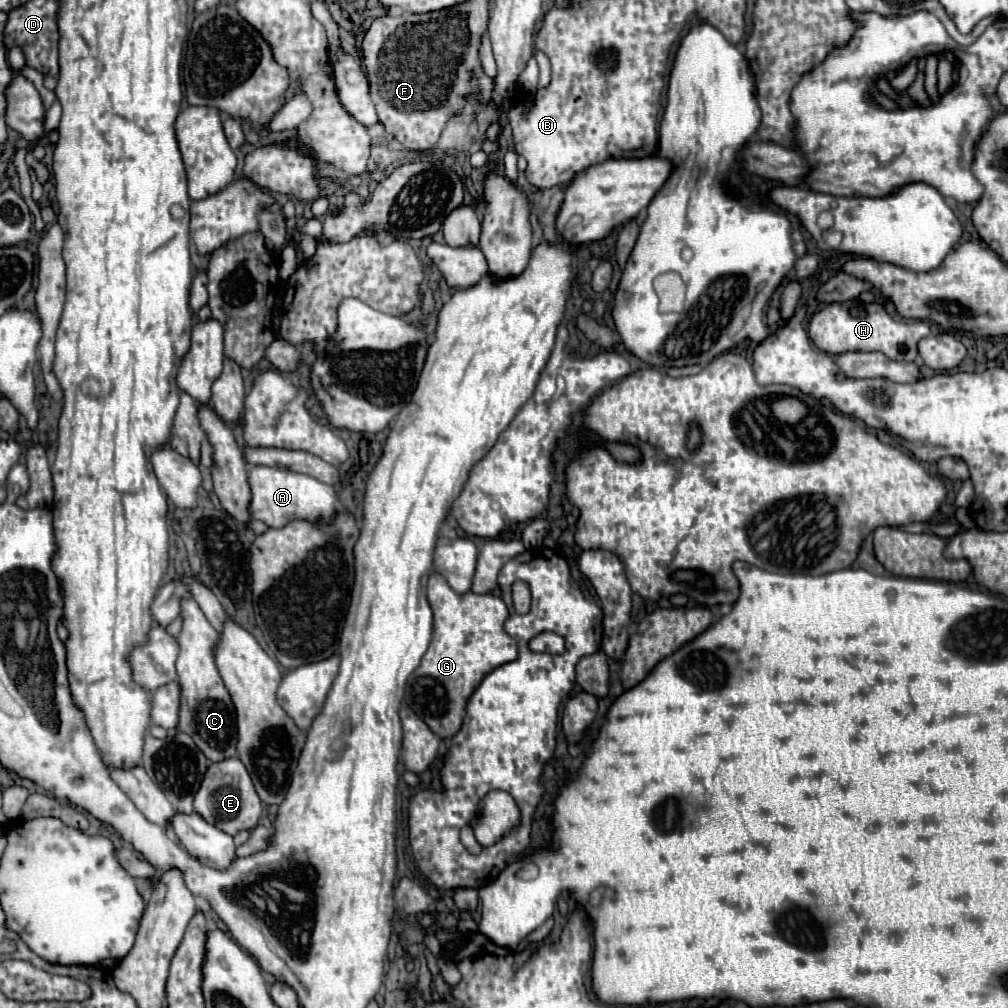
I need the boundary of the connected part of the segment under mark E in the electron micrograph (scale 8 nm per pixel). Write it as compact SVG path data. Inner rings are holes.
M226 758L208 768L204 782L194 798L194 812L200 814L208 824L214 824L230 836L236 836L240 830L252 830L258 824L258 818L262 814L262 802L240 758Z

